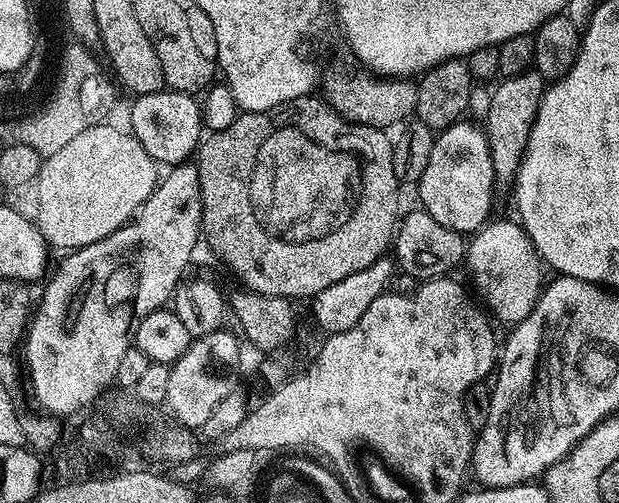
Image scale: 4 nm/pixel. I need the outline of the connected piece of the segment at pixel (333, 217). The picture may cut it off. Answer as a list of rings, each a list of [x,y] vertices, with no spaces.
[[[309,96],[292,99],[280,107],[263,113],[239,112],[231,125],[213,130],[196,150],[196,168],[200,175],[202,192],[201,236],[205,244],[206,241],[210,244],[211,251],[246,284],[243,286],[251,293],[287,299],[295,299],[294,297],[313,299],[320,291],[332,287],[332,283],[340,283],[340,279],[348,279],[348,275],[356,275],[356,271],[364,271],[372,267],[372,263],[383,260],[396,237],[396,226],[400,221],[400,212],[398,213],[400,183],[392,167],[394,147],[391,138],[386,138],[387,134],[383,130],[374,129],[371,125],[354,125],[350,121],[345,121],[324,99],[310,100]]]

